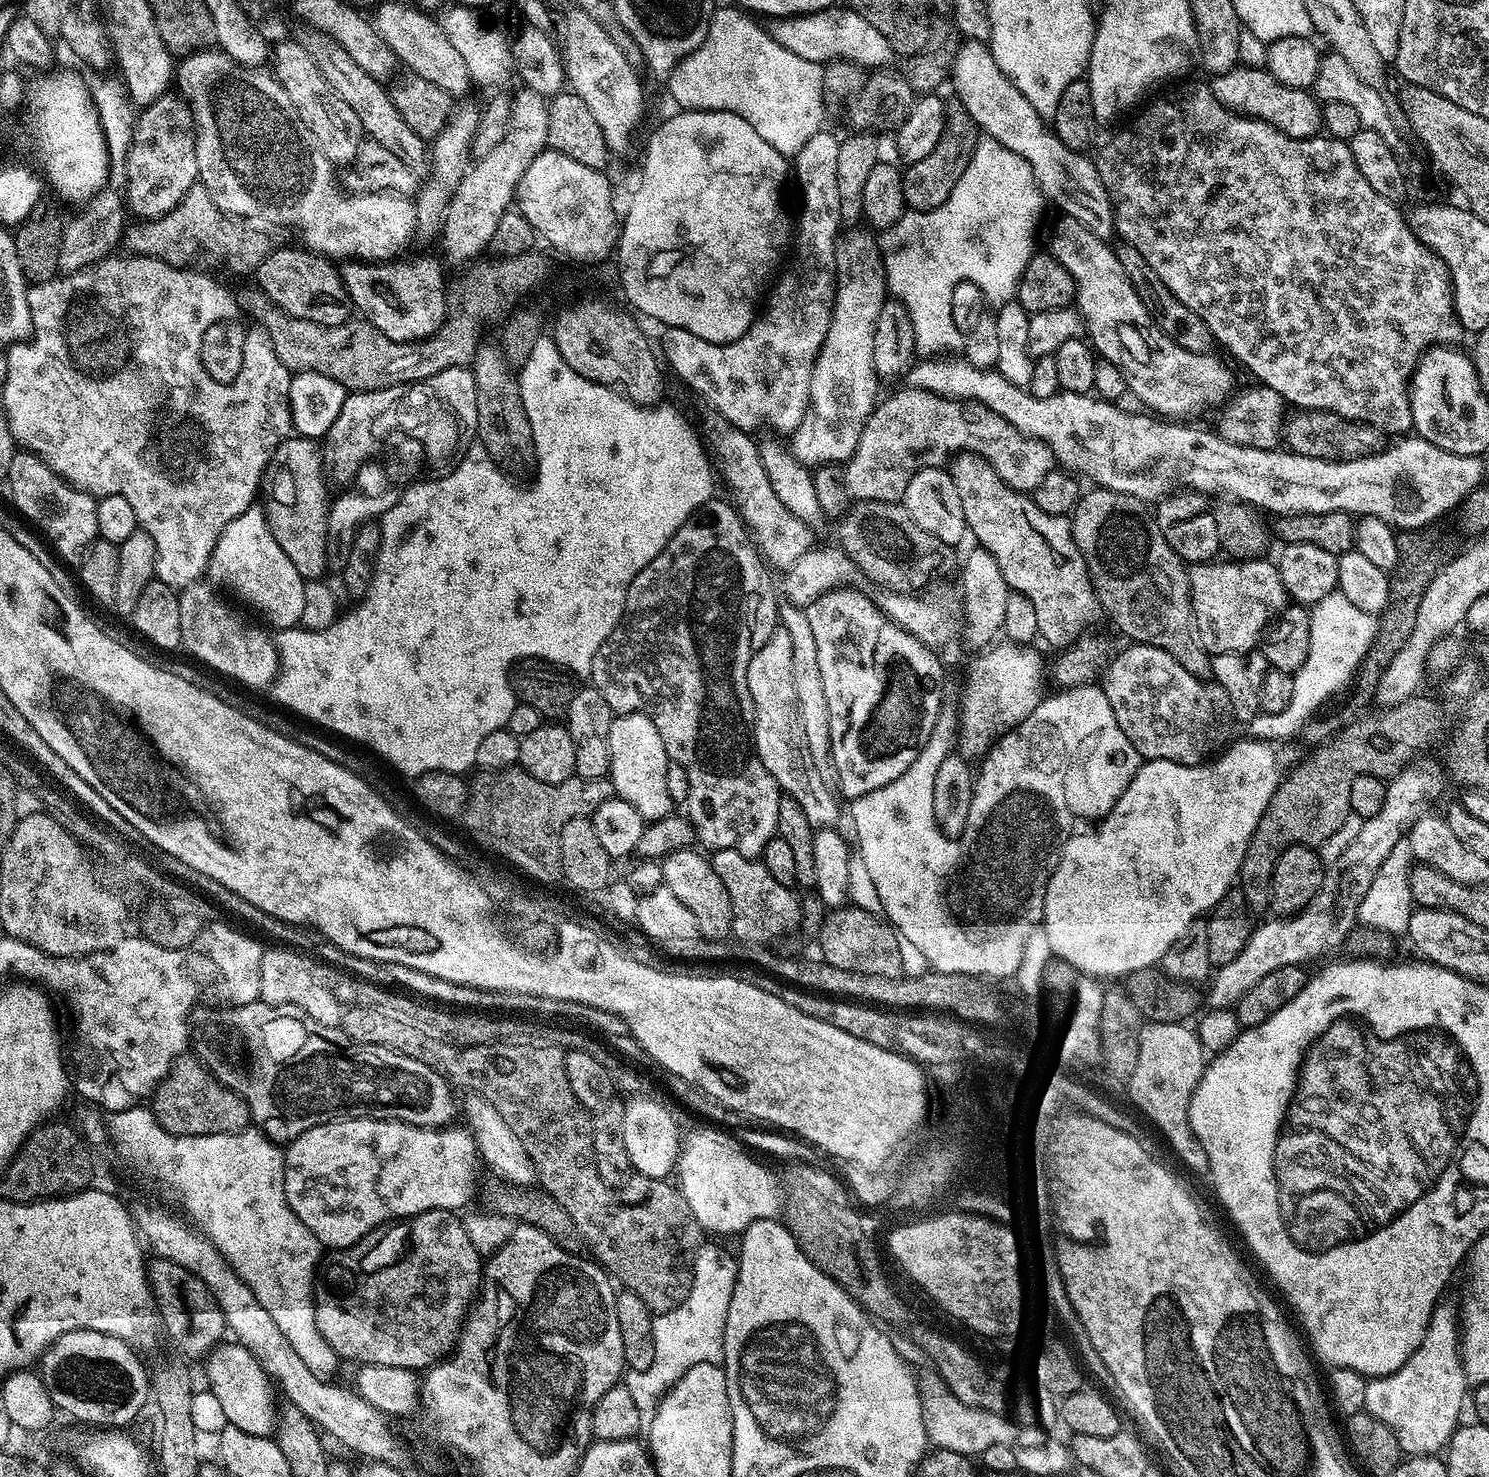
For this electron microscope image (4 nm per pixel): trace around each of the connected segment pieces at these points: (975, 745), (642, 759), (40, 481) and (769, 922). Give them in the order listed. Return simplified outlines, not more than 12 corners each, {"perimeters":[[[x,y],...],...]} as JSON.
{"perimeters":[[[1027,643],[981,651],[958,705],[958,748],[983,757],[1046,695]],[[640,712],[609,728],[615,795],[645,822],[673,815],[662,734]],[[17,451],[12,504],[72,566],[98,538],[97,497]],[[735,846],[710,856],[733,907],[731,935],[771,940],[801,927],[800,901]]]}

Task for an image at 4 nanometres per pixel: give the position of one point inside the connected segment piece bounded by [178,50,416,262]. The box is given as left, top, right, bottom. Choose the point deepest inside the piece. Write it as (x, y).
(255, 156)

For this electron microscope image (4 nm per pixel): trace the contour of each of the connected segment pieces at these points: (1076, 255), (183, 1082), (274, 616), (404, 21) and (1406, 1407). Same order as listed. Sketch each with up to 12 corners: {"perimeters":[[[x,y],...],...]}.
{"perimeters":[[[1061,215],[1050,252],[1086,336],[1164,418],[1233,395],[1208,350],[1152,320],[1116,249]],[[195,1055],[150,1109],[172,1136],[243,1132],[246,1102]],[[263,507],[224,527],[206,580],[276,630],[300,624],[306,581]],[[408,4],[374,15],[417,81],[453,98],[474,88],[443,23]],[[1441,1302],[1364,1411],[1401,1453],[1435,1456],[1470,1388],[1457,1309]]]}

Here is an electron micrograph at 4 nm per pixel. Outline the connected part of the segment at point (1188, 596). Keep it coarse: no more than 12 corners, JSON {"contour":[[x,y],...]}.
{"contour":[[1099,486],[1071,513],[1100,607],[1194,678],[1212,656],[1188,568],[1145,501]]}

